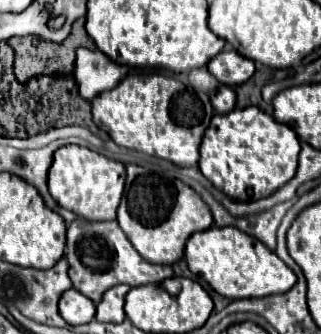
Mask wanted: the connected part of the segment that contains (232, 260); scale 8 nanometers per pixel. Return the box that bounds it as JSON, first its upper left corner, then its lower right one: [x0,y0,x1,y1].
[185,226,297,298]

